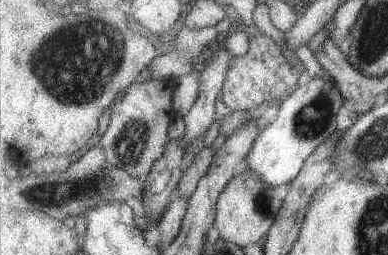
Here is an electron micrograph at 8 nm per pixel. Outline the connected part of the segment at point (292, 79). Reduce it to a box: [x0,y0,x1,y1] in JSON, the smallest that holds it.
[222,34,303,112]

